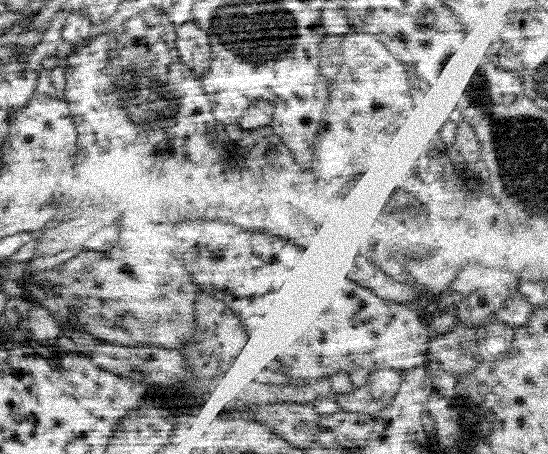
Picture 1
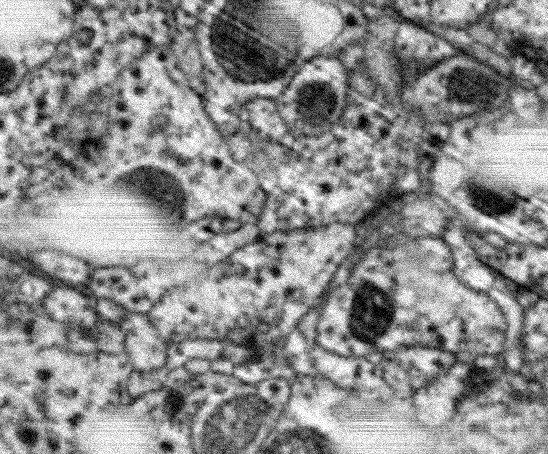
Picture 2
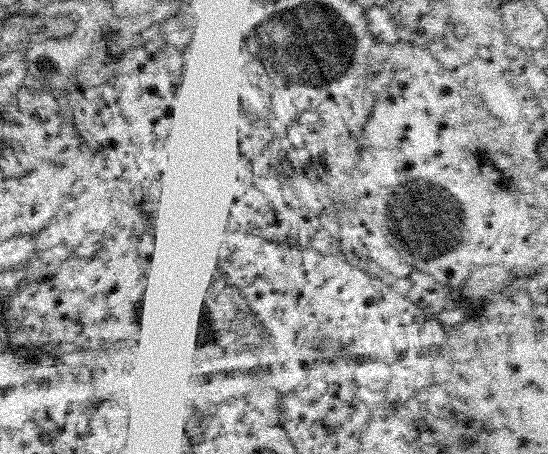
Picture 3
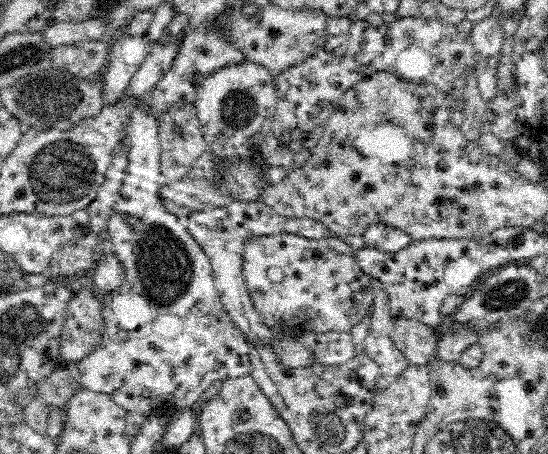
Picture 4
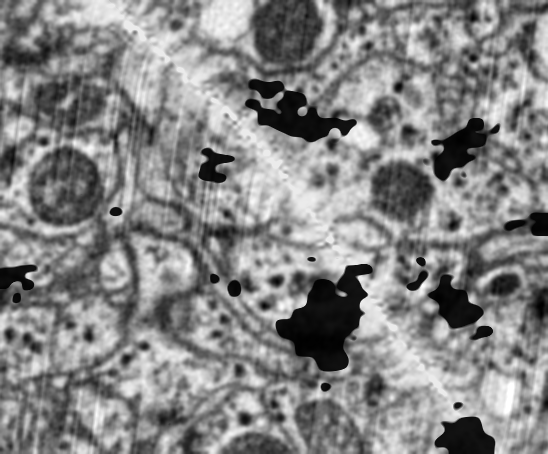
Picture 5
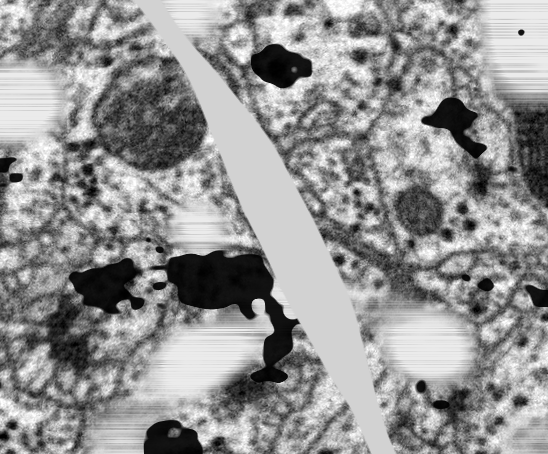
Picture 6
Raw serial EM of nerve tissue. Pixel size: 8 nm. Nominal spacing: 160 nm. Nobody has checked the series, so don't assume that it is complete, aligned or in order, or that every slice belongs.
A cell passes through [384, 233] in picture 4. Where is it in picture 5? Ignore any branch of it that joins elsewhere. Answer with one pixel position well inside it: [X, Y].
[360, 231]

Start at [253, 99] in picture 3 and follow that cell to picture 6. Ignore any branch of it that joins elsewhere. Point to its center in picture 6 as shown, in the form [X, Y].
[240, 46]

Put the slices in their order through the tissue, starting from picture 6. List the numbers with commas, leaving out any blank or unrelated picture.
6, 1, 3, 2, 5, 4

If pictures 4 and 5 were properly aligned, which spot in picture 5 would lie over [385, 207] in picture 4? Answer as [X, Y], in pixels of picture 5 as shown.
[377, 198]

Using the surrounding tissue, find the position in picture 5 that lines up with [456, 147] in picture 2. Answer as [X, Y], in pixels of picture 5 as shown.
[98, 156]

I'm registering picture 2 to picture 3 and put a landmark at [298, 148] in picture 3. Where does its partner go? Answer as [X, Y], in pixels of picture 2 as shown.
[273, 142]

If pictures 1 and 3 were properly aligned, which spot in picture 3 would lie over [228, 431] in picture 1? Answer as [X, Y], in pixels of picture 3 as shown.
[232, 432]

